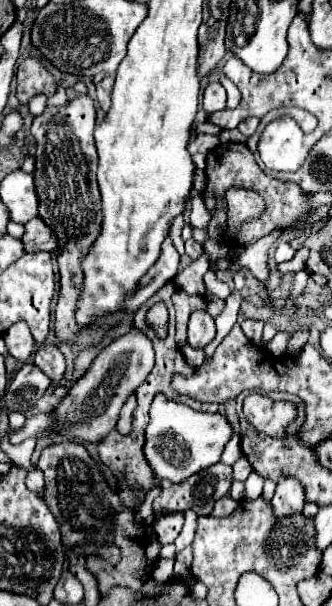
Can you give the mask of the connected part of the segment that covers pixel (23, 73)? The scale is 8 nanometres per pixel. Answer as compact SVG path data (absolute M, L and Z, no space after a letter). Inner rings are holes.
M34 57L24 59L18 65L18 87L16 87L16 95L20 99L20 103L28 103L28 99L36 93L46 93L52 95L56 91L56 81L52 77L52 73Z

